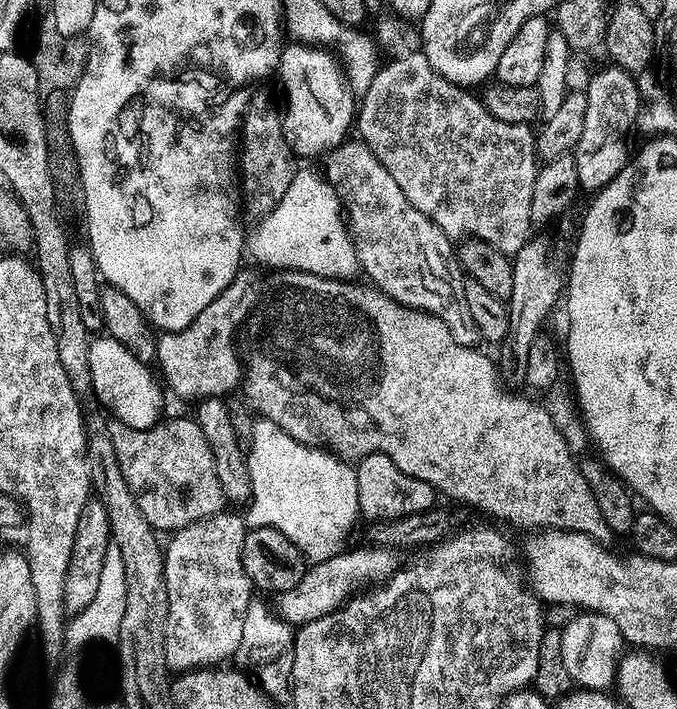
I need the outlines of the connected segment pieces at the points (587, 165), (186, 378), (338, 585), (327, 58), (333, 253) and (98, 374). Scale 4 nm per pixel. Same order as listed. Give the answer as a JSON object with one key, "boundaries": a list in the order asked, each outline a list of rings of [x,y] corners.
{"boundaries":[[[[607,67],[594,73],[583,89],[586,94],[586,123],[582,138],[578,138],[576,143],[574,155],[580,188],[584,190],[605,188],[628,164],[628,131],[633,131],[636,116],[642,107],[637,77],[625,68]]],[[[237,271],[236,277],[228,282],[226,290],[222,290],[218,294],[218,298],[214,298],[214,302],[210,302],[210,306],[206,306],[206,310],[202,310],[202,314],[198,314],[198,318],[194,318],[194,322],[190,322],[190,326],[186,326],[177,332],[161,331],[156,341],[156,359],[160,364],[160,372],[164,375],[172,392],[176,396],[185,396],[191,402],[199,402],[205,400],[208,396],[227,397],[227,392],[232,392],[241,387],[242,384],[242,356],[236,353],[236,331],[244,324],[244,319],[252,312],[252,307],[260,300],[260,280],[252,272]]],[[[367,547],[356,548],[350,552],[342,550],[334,558],[312,564],[305,571],[302,582],[294,586],[294,590],[279,593],[278,615],[293,626],[312,622],[330,614],[335,608],[339,608],[353,593],[363,589],[367,585],[364,584],[367,580],[376,580],[374,582],[387,580],[398,567],[397,553],[390,548]]],[[[292,42],[288,49],[281,51],[275,75],[280,76],[280,84],[288,91],[288,105],[283,105],[284,133],[286,142],[297,157],[323,157],[349,139],[354,128],[354,117],[358,104],[354,99],[341,61],[331,56],[324,46]]],[[[297,171],[295,178],[286,189],[286,194],[276,203],[269,212],[263,213],[256,224],[256,229],[249,231],[246,236],[246,252],[253,256],[260,264],[269,263],[282,270],[309,272],[315,276],[325,278],[352,278],[358,272],[356,248],[348,234],[348,225],[342,215],[341,200],[334,189],[325,179],[312,172]]],[[[107,334],[92,340],[88,355],[93,395],[116,415],[113,417],[119,423],[131,429],[149,429],[159,423],[162,402],[149,365],[139,362],[134,354],[130,354],[120,342]]]]}

